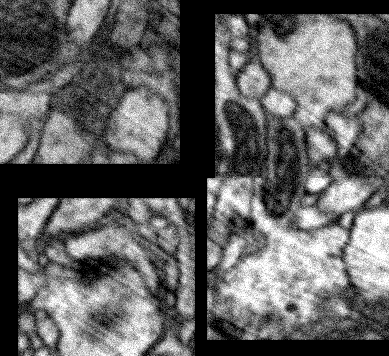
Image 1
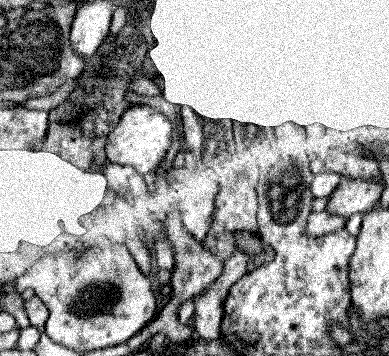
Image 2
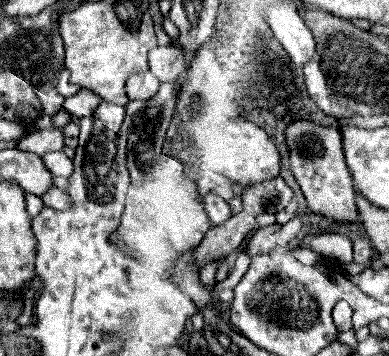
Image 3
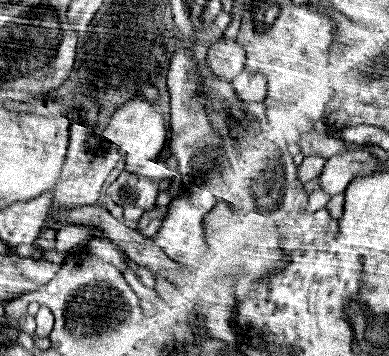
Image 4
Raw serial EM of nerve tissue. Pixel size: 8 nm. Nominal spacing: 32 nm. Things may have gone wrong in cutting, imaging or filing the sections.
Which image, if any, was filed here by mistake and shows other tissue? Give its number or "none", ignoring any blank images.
none

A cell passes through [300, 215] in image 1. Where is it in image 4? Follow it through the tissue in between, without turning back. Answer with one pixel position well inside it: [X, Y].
[319, 199]

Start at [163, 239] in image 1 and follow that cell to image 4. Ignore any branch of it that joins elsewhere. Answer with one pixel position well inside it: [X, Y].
[150, 224]

